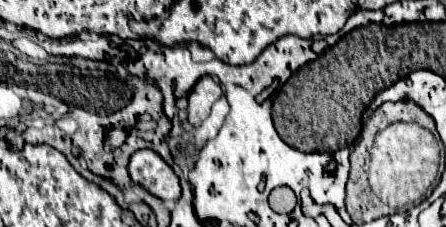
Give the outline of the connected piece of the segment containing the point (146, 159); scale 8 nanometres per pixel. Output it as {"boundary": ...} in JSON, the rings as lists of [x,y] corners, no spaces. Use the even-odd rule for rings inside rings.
{"boundary":[[[140,149],[132,155],[128,165],[134,183],[144,185],[152,195],[164,201],[176,201],[182,195],[180,181],[172,167],[152,149]]]}

